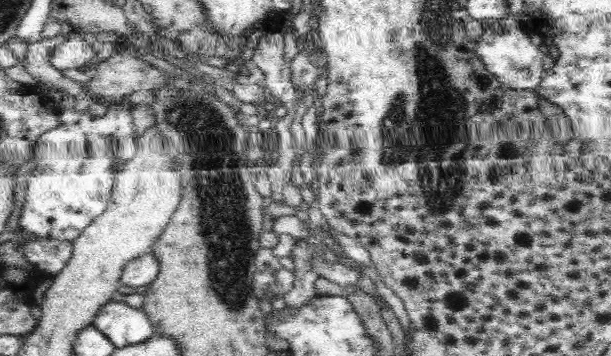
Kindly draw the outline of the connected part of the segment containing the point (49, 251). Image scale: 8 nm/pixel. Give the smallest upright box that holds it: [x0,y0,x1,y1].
[24,241,73,276]

